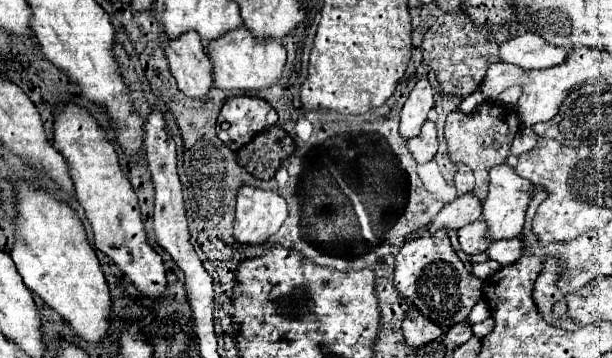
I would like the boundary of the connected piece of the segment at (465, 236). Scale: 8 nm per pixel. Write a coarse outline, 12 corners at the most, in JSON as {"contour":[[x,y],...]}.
{"contour":[[476,220],[458,230],[466,254],[486,252],[488,226]]}

